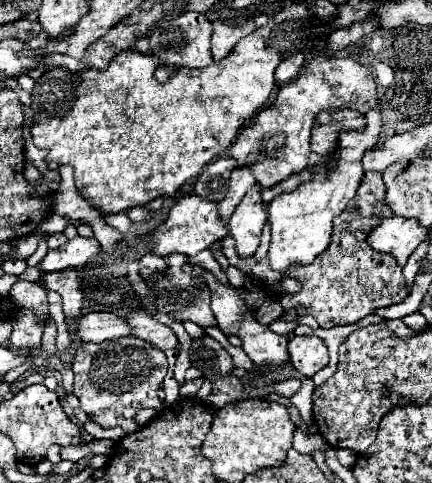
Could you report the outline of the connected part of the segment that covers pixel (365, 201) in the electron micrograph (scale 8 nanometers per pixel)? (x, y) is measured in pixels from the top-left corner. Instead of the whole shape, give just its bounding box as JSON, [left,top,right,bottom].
[222,172,408,328]

